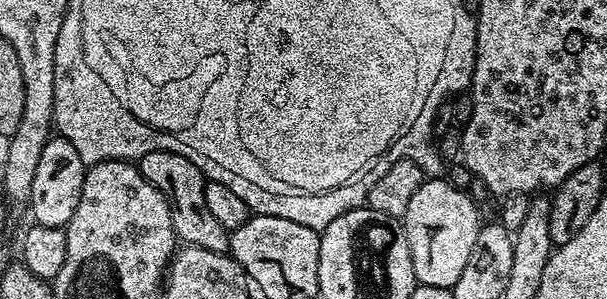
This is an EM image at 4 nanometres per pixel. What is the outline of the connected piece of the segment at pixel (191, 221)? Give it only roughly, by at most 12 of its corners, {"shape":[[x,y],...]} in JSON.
{"shape":[[178,151],[140,156],[182,244],[228,252],[207,210],[206,177]]}

